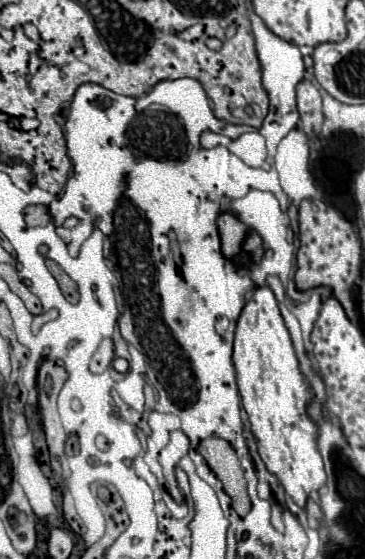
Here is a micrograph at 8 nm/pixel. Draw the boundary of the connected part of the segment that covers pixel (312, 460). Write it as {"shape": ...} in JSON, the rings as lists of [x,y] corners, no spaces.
{"shape":[[[258,286],[254,290],[238,318],[234,335],[234,368],[260,458],[266,468],[278,476],[286,494],[304,508],[308,494],[326,484],[326,474],[316,446],[318,426],[308,416],[312,392],[300,372],[288,328],[280,316],[274,292],[268,286]]]}

